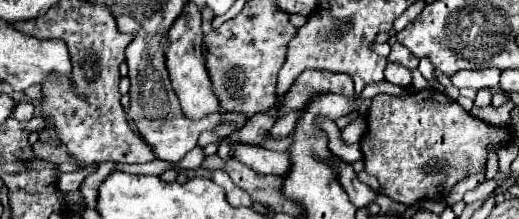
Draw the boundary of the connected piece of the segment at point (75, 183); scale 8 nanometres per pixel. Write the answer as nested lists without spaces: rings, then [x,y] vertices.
[[[90,164],[90,166],[82,166],[82,168],[78,168],[76,172],[60,174],[58,188],[64,190],[64,192],[68,192],[68,190],[78,190],[80,182],[82,182],[86,176],[90,176],[92,172],[96,172],[96,168],[98,168],[98,164]]]

